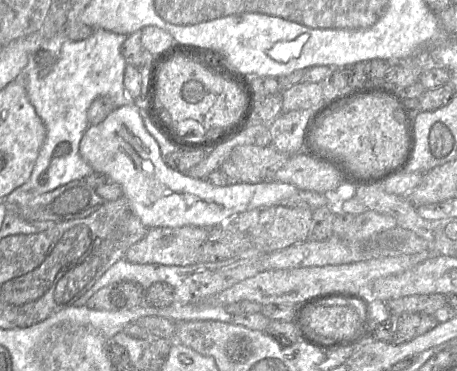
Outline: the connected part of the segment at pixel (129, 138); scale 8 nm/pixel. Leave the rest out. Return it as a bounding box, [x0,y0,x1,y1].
[79,102,298,229]

